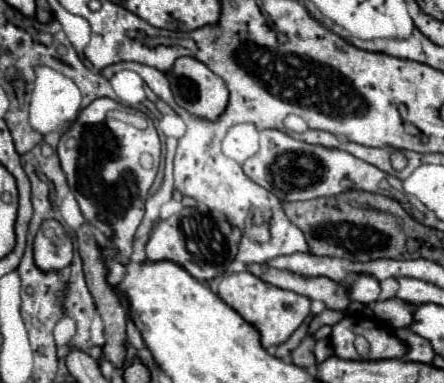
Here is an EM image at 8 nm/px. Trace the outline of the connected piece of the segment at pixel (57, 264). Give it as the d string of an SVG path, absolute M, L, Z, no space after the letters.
M45 220L33 244L35 266L43 272L63 270L73 260L73 244L65 228L57 220Z

